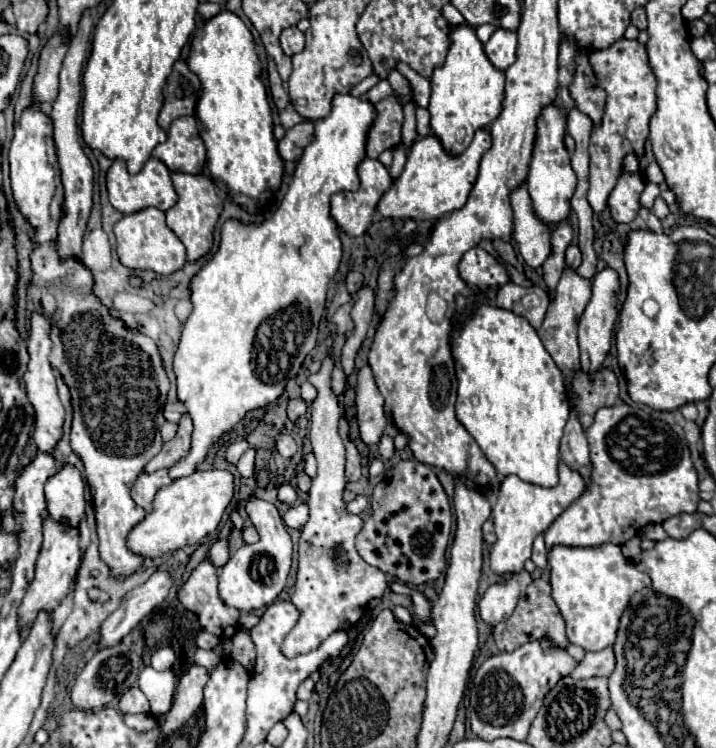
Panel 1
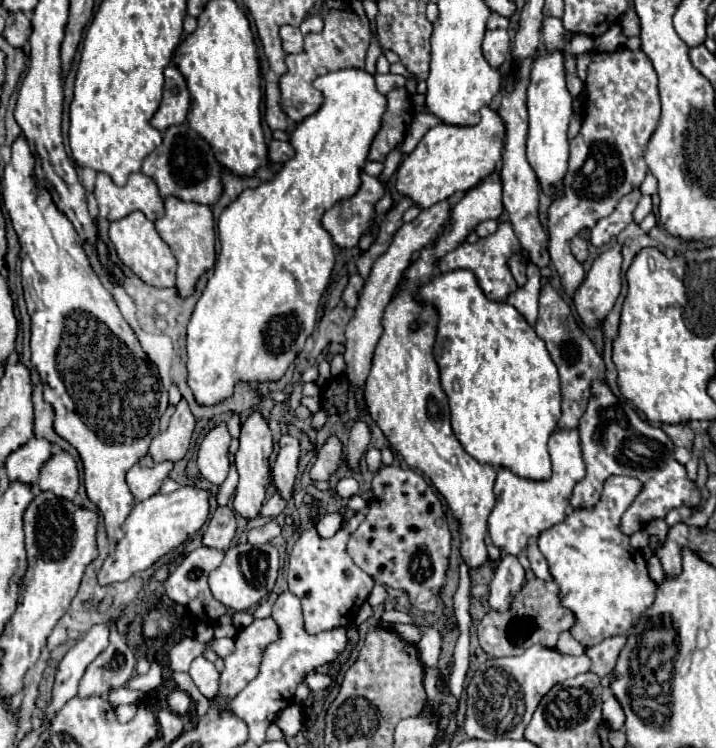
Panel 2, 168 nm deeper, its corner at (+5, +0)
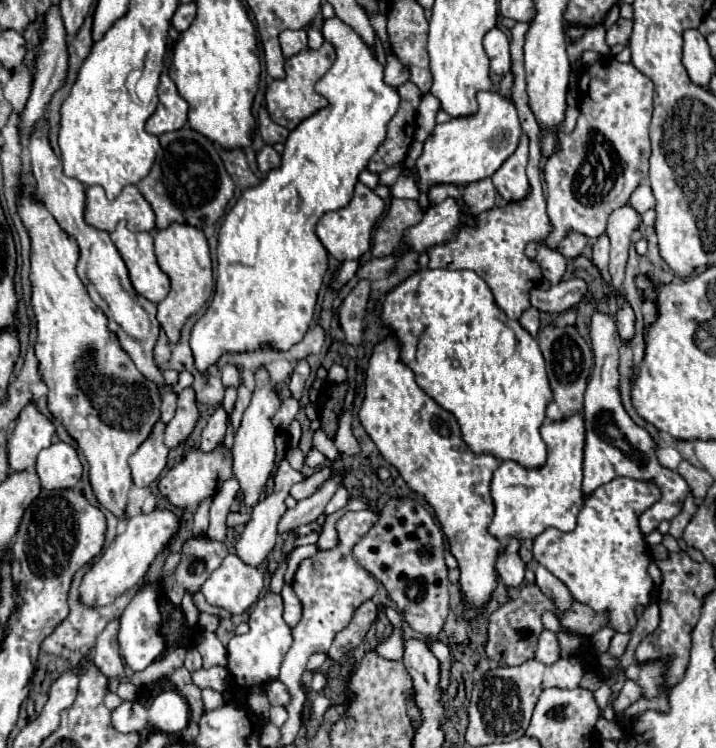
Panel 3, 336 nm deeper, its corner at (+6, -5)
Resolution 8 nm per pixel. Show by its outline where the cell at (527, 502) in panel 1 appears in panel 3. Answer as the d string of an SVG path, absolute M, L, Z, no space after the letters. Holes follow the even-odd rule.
M574 415L568 421L544 423L540 427L546 441L548 461L540 469L524 469L516 461L502 461L492 477L494 519L488 527L490 535L498 541L508 539L536 539L544 529L556 527L560 531L572 531L576 527L576 515L584 503L582 495L582 449L584 449L584 419Z

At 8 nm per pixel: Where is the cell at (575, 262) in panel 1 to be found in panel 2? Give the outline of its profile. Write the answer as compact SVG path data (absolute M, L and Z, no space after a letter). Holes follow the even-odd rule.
M575 236L575 238L571 240L571 252L575 254L575 258L577 258L579 262L585 262L585 258L587 258L587 242L585 242L585 238Z

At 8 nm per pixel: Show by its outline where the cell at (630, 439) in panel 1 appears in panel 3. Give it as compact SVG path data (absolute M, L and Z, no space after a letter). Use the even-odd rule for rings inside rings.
M596 313L592 317L590 325L590 337L592 337L592 349L594 349L594 371L588 379L586 395L584 395L584 425L586 425L586 445L584 445L584 485L582 493L590 497L598 485L604 485L616 477L632 477L640 481L650 481L660 487L662 497L648 507L640 515L640 529L644 533L650 533L658 527L664 519L674 519L684 505L688 485L686 481L676 473L658 463L656 457L656 443L644 431L638 427L630 415L624 411L620 393L618 393L618 331L616 323L610 315Z

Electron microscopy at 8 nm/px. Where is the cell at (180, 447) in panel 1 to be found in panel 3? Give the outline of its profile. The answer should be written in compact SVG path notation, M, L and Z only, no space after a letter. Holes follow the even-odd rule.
M188 387L178 395L176 415L166 425L166 431L164 431L166 447L174 449L180 443L184 443L186 437L192 433L196 421L198 421L198 407L196 407L196 401L194 401L194 391Z

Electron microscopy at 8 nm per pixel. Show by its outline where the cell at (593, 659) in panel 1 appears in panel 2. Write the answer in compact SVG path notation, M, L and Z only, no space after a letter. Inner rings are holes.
M611 636L611 638L605 638L603 642L587 648L585 652L587 652L587 656L593 662L591 672L595 672L599 678L603 678L609 672L613 672L615 662L617 662L617 656L623 650L625 642L627 642L625 636Z

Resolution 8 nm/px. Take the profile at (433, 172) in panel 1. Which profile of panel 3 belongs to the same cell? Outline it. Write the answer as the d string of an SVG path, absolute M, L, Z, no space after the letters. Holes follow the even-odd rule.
M480 91L476 115L436 125L432 135L426 139L424 151L416 161L418 189L426 193L434 183L468 185L492 177L494 171L514 153L520 135L522 129L514 103L494 91Z

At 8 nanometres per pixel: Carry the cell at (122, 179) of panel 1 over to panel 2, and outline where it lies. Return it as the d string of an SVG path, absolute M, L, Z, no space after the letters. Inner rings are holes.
M99 172L93 194L97 198L99 216L109 222L121 220L135 210L141 210L151 222L155 222L165 210L155 182L141 172L131 174L125 186L115 186L107 174Z

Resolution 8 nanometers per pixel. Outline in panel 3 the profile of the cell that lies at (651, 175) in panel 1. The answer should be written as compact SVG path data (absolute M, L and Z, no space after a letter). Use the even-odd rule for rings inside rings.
M642 183L630 197L630 205L642 215L646 213L648 209L652 209L656 205L656 199L654 199L654 193L650 191L650 185L648 183Z

